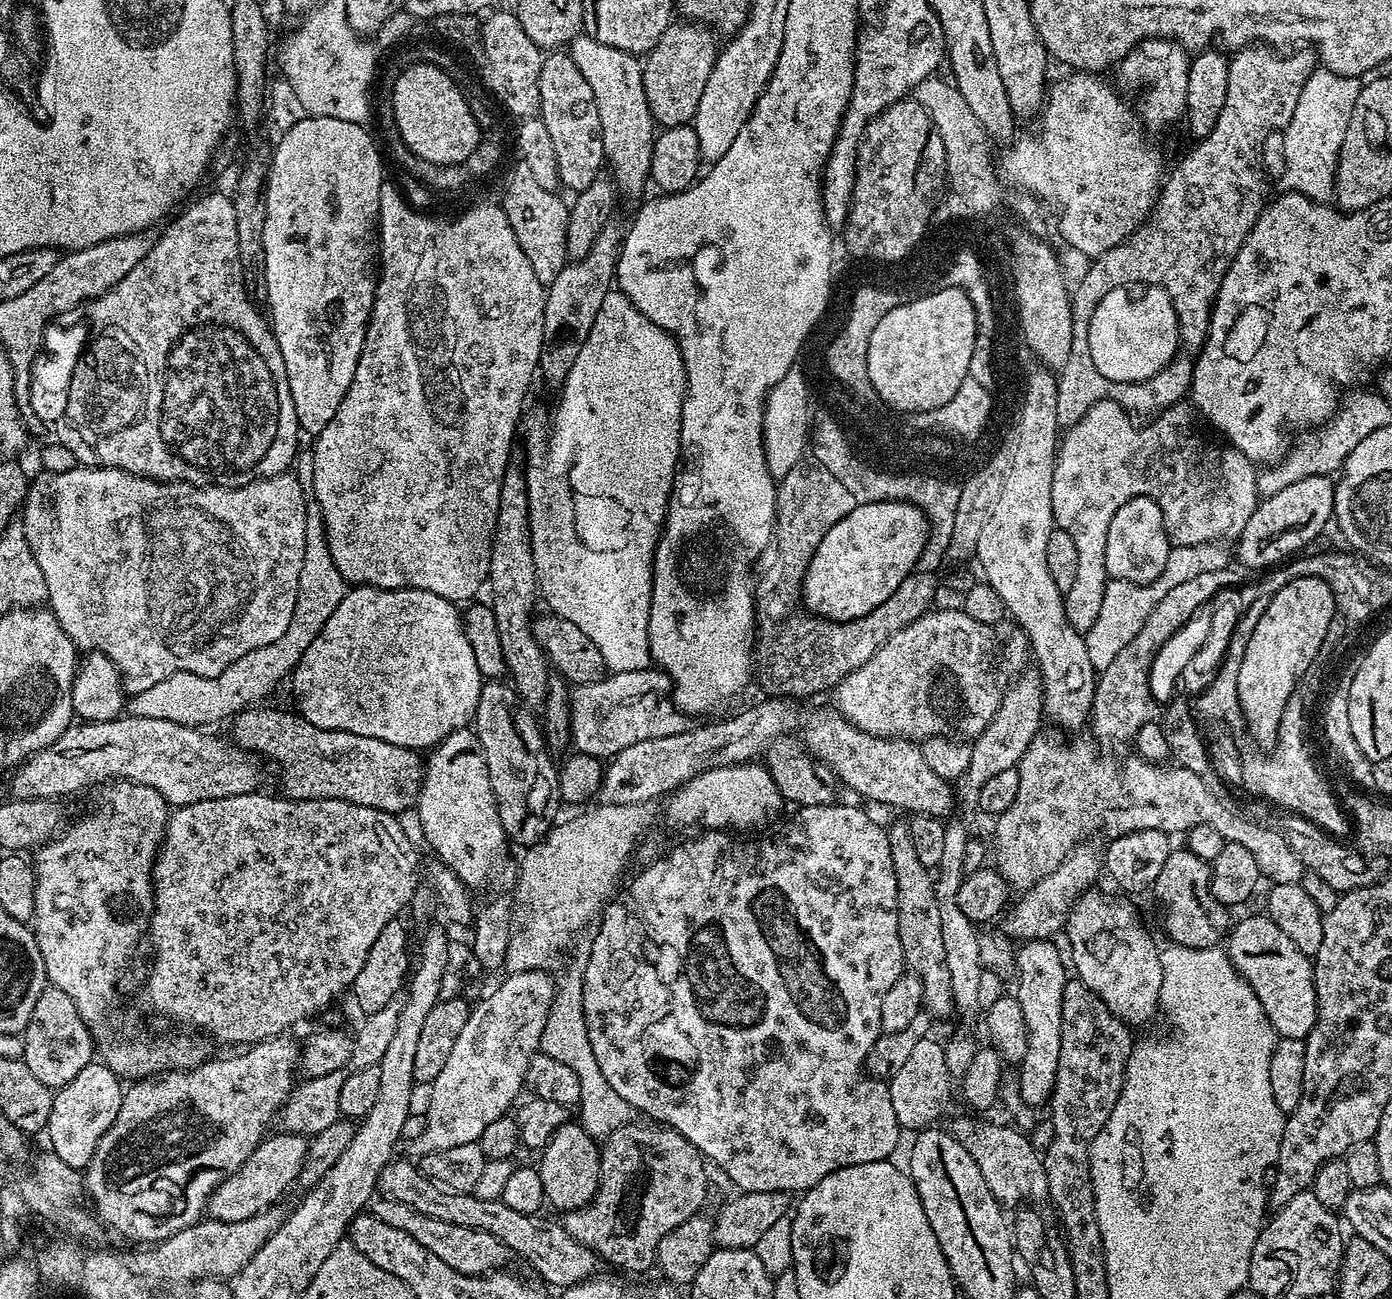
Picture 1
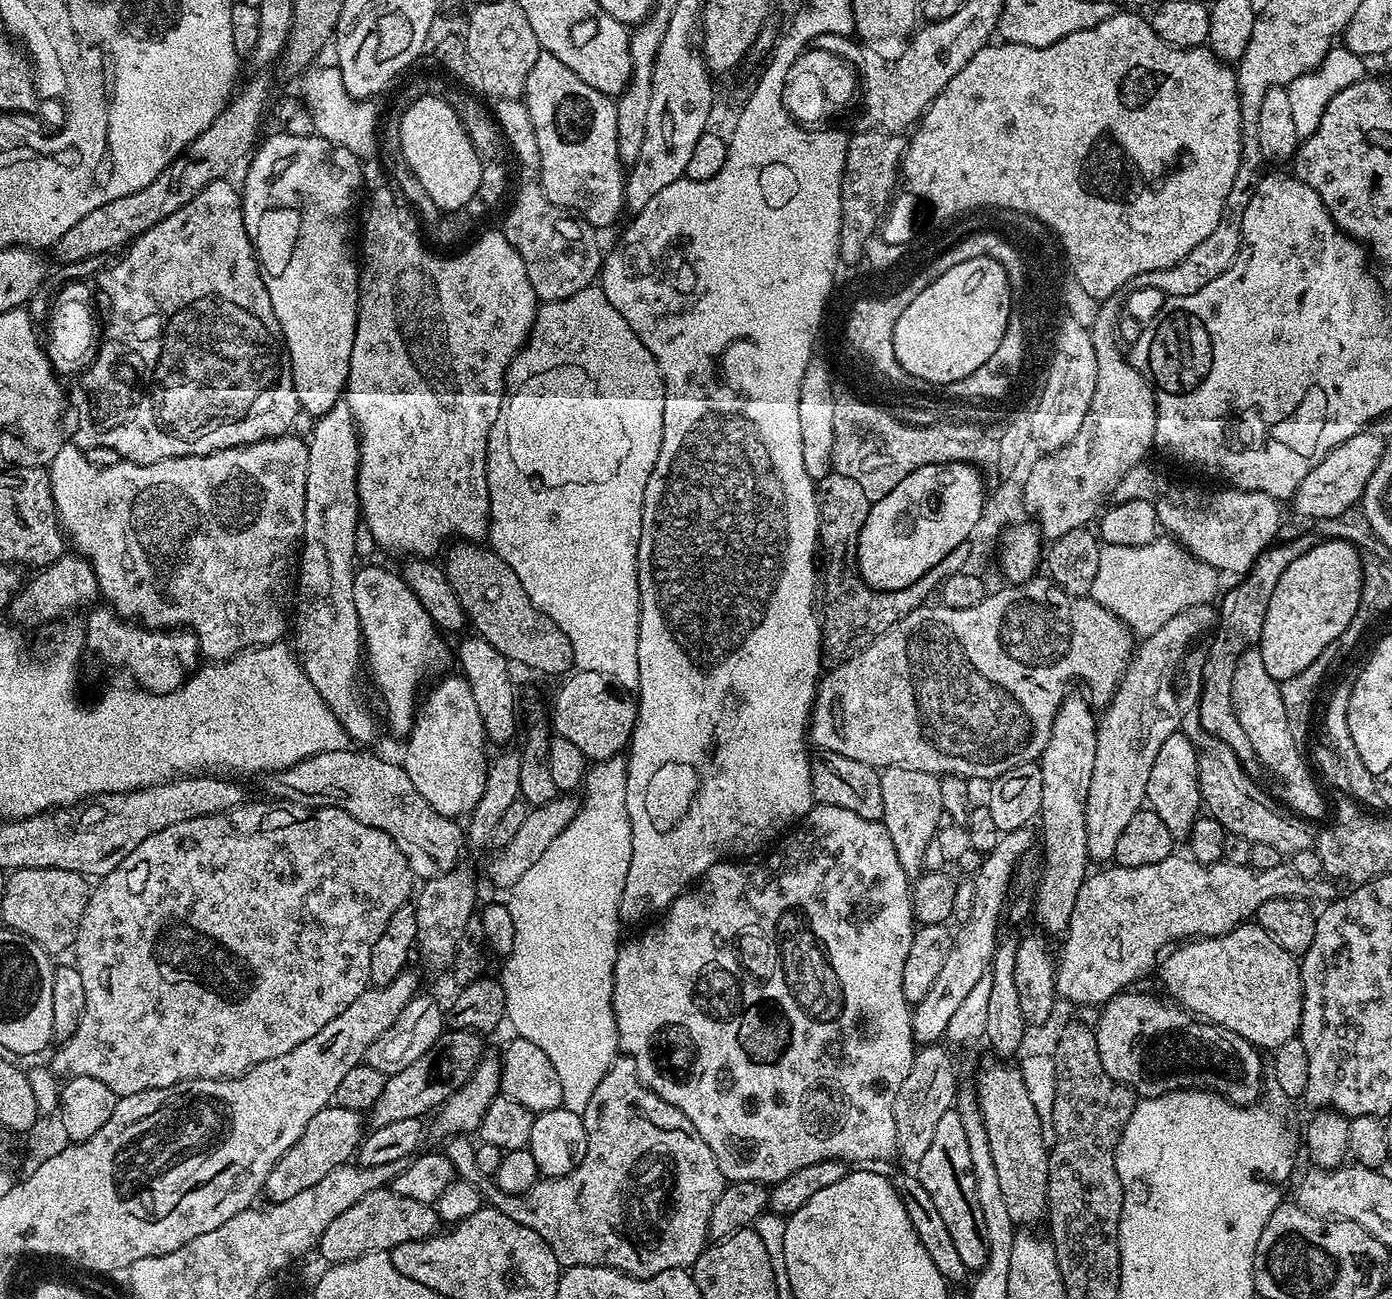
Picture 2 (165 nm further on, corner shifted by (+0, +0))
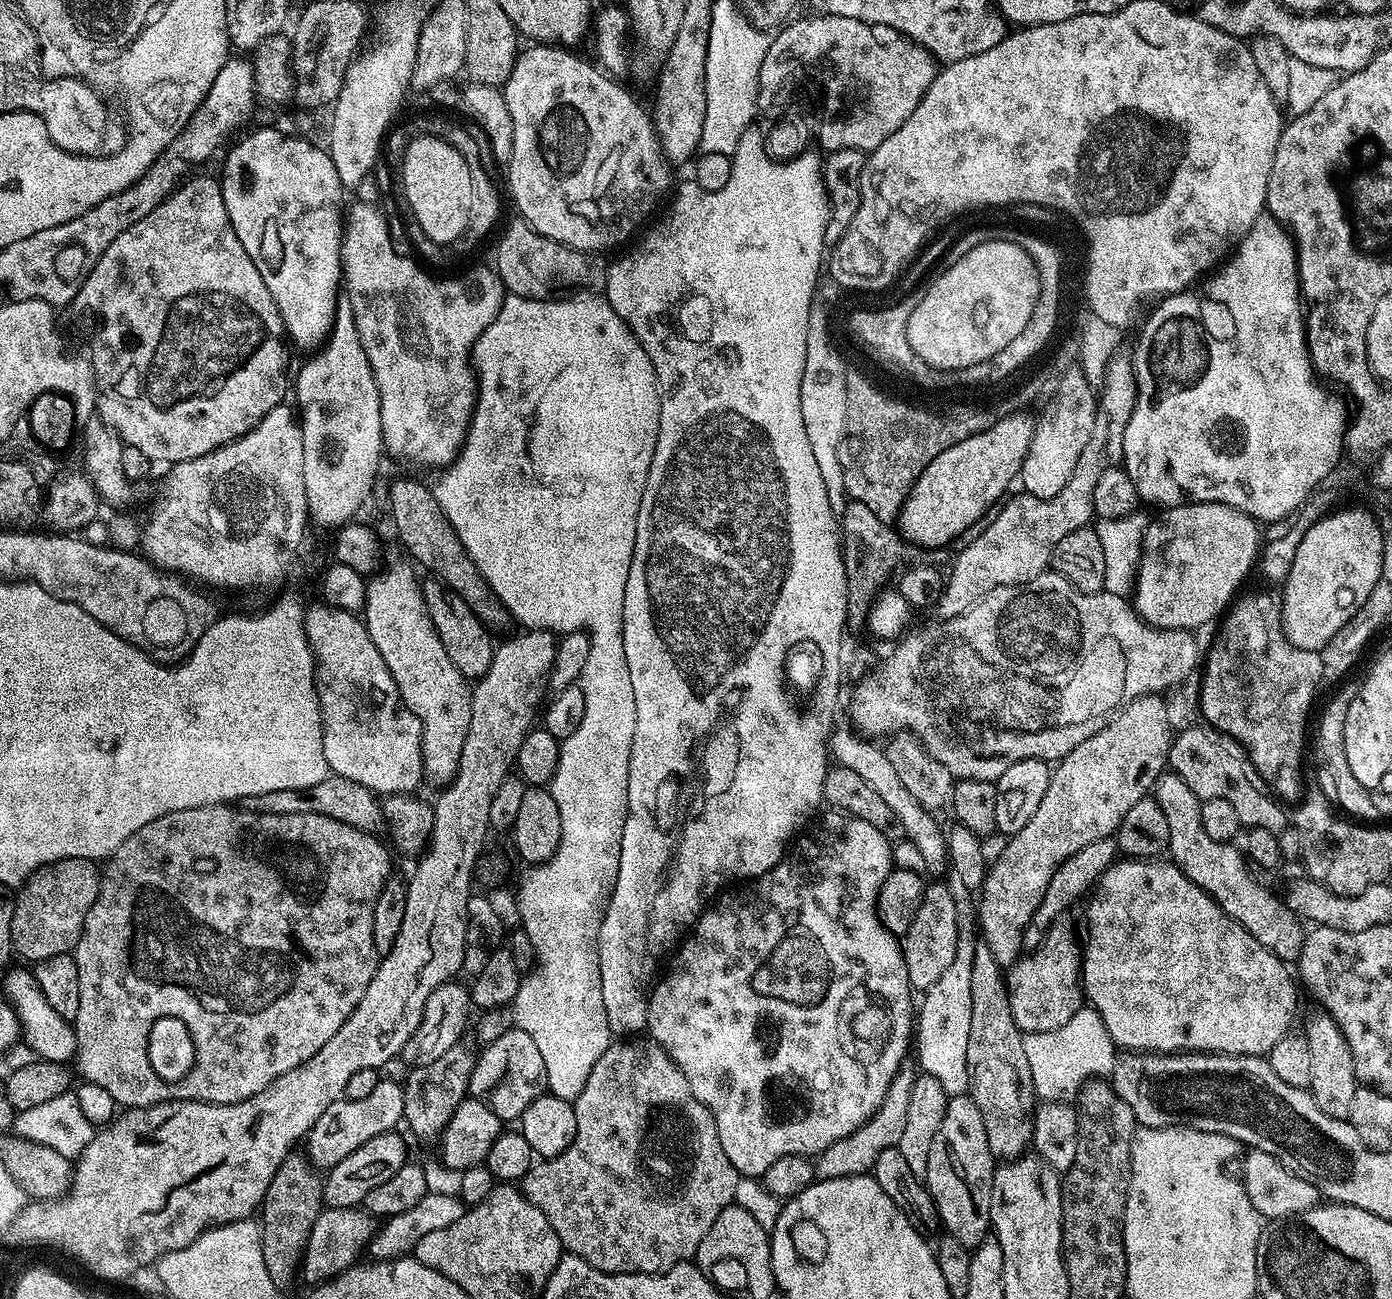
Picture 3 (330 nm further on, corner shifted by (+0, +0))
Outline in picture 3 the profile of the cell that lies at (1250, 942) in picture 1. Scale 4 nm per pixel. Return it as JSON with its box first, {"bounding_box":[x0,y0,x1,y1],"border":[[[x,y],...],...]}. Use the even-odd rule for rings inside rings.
{"bounding_box":[1082,858,1298,1057],"border":[[[1131,858],[1121,859],[1119,862],[1113,863],[1100,877],[1098,881],[1098,888],[1101,892],[1093,898],[1088,904],[1088,945],[1085,943],[1082,948],[1082,996],[1090,1007],[1101,1016],[1102,1022],[1105,1023],[1106,1030],[1115,1047],[1120,1050],[1127,1050],[1137,1054],[1150,1054],[1155,1050],[1164,1052],[1167,1050],[1176,1050],[1172,1048],[1184,1048],[1180,1050],[1191,1050],[1193,1052],[1225,1052],[1226,1054],[1246,1053],[1248,1056],[1262,1056],[1267,1057],[1268,1053],[1272,1051],[1274,1042],[1278,1042],[1278,1038],[1282,1038],[1293,1027],[1292,1019],[1296,1016],[1296,988],[1298,989],[1297,981],[1294,979],[1294,972],[1292,972],[1285,961],[1280,960],[1271,952],[1266,950],[1266,946],[1262,946],[1262,942],[1258,942],[1258,938],[1254,938],[1254,934],[1250,934],[1242,927],[1234,918],[1230,918],[1223,910],[1216,905],[1216,901],[1208,896],[1196,885],[1193,880],[1188,880],[1186,874],[1176,864],[1173,864],[1168,858],[1153,858],[1150,860],[1133,860]]]}

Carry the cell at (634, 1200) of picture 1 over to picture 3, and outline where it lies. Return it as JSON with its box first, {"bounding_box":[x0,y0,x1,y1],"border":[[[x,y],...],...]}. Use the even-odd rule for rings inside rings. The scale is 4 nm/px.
{"bounding_box":[526,1038,741,1274],"border":[[[624,1038],[621,1044],[609,1043],[607,1050],[594,1062],[594,1070],[590,1070],[590,1078],[586,1078],[586,1086],[582,1086],[582,1094],[574,1102],[576,1110],[576,1133],[574,1142],[562,1154],[541,1159],[526,1177],[526,1195],[542,1214],[554,1226],[560,1239],[560,1247],[565,1253],[582,1258],[590,1266],[603,1272],[647,1272],[659,1274],[667,1272],[681,1262],[688,1262],[695,1257],[698,1246],[706,1234],[710,1234],[710,1226],[718,1222],[718,1214],[722,1210],[733,1207],[735,1188],[741,1175],[734,1170],[730,1158],[726,1158],[726,1150],[722,1150],[722,1142],[718,1138],[718,1130],[710,1110],[690,1090],[686,1078],[668,1059],[666,1053],[651,1042],[631,1044],[631,1039]]]}

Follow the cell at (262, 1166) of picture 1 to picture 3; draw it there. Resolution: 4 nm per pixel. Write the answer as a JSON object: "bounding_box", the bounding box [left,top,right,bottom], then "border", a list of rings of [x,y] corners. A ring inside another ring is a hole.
{"bounding_box":[306,1078,404,1170],"border":[[[382,1078],[378,1086],[374,1086],[374,1094],[357,1100],[336,1100],[330,1106],[326,1106],[322,1118],[314,1122],[314,1126],[308,1131],[306,1137],[306,1155],[317,1170],[329,1170],[342,1158],[349,1157],[360,1146],[365,1145],[370,1138],[375,1138],[383,1132],[391,1132],[404,1119],[403,1092],[399,1083],[388,1078]]]}

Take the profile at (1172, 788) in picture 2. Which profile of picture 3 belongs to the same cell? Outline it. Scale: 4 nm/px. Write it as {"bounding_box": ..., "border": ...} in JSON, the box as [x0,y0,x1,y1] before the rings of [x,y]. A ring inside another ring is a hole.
{"bounding_box":[1154,770,1306,962],"border":[[[1165,770],[1156,779],[1154,799],[1158,806],[1162,806],[1162,814],[1166,814],[1166,823],[1170,825],[1168,852],[1172,863],[1184,871],[1188,880],[1193,880],[1206,895],[1211,896],[1226,915],[1254,934],[1266,950],[1285,962],[1299,961],[1306,935],[1305,925],[1281,897],[1279,900],[1270,889],[1256,884],[1245,853],[1235,843],[1214,842],[1214,838],[1202,830],[1200,800],[1194,790],[1186,786],[1177,772]]]}

